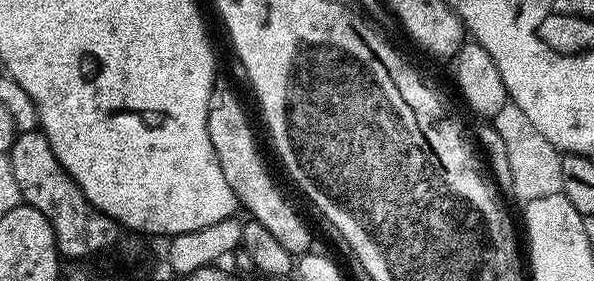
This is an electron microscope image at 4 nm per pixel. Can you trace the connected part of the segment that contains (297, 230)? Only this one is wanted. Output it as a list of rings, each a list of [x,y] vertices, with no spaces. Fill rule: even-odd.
[[[216,90],[209,101],[207,124],[221,173],[225,173],[225,181],[229,181],[229,189],[233,189],[242,208],[251,213],[250,218],[254,222],[265,225],[265,229],[269,229],[269,233],[273,233],[273,237],[277,237],[277,241],[281,241],[281,245],[285,245],[293,257],[308,254],[312,250],[311,231],[306,221],[291,208],[290,201],[279,192],[278,185],[271,180],[259,156],[255,135],[247,124],[247,111],[242,101],[231,91]]]

